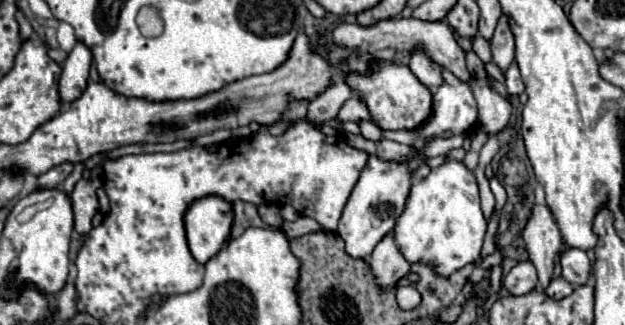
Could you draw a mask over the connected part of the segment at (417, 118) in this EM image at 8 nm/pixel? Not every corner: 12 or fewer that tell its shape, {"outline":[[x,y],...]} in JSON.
{"outline":[[408,66],[346,76],[382,130],[418,130],[432,92]]}

